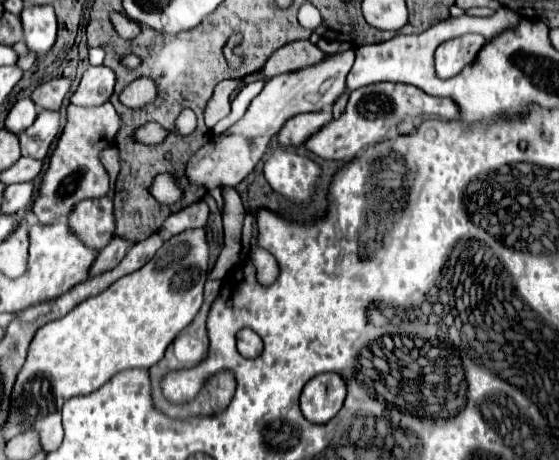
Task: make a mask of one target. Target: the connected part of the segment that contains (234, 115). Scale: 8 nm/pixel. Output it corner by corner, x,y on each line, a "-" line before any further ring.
257,80
257,82
251,82
251,84
247,84
235,98
233,98
233,102
231,102
231,112
229,112
229,116
227,118
223,118
223,120
219,120
213,128
211,128
211,132
213,134
221,134
223,130
227,130
227,128
231,128
243,114
245,114
245,110
247,110
247,106
251,104
251,100
263,90
263,84
265,82
261,82
261,80

